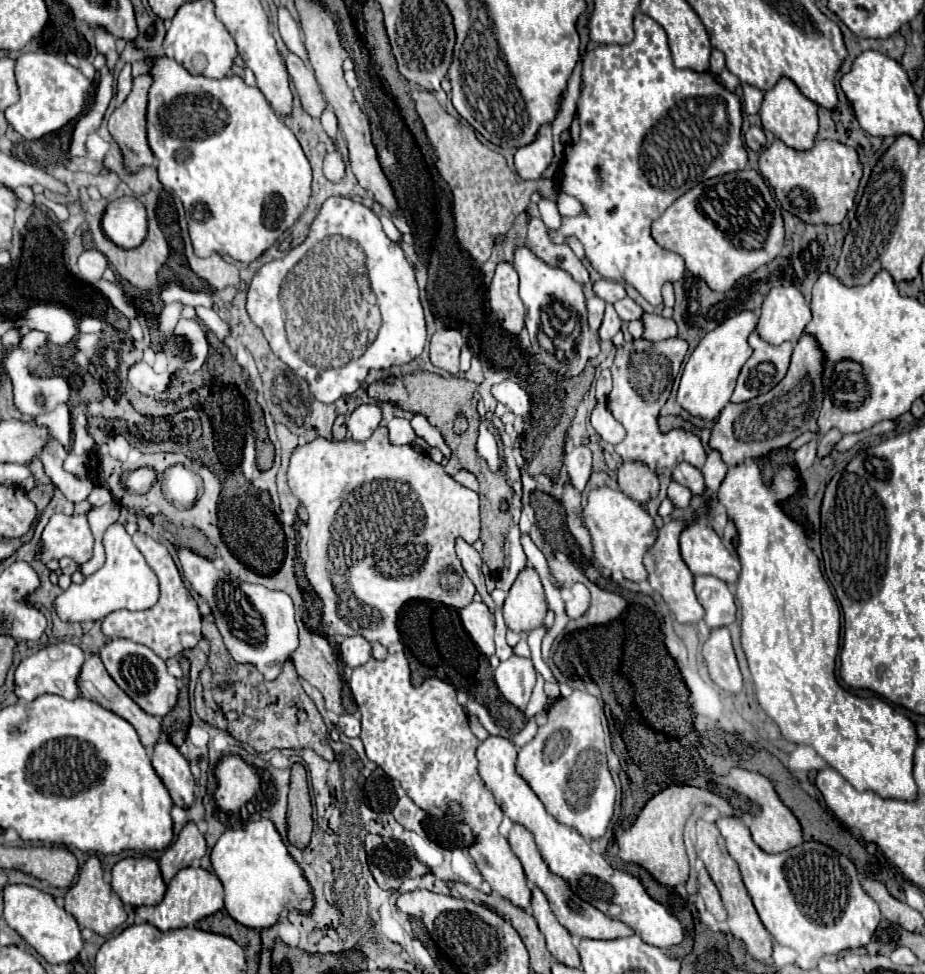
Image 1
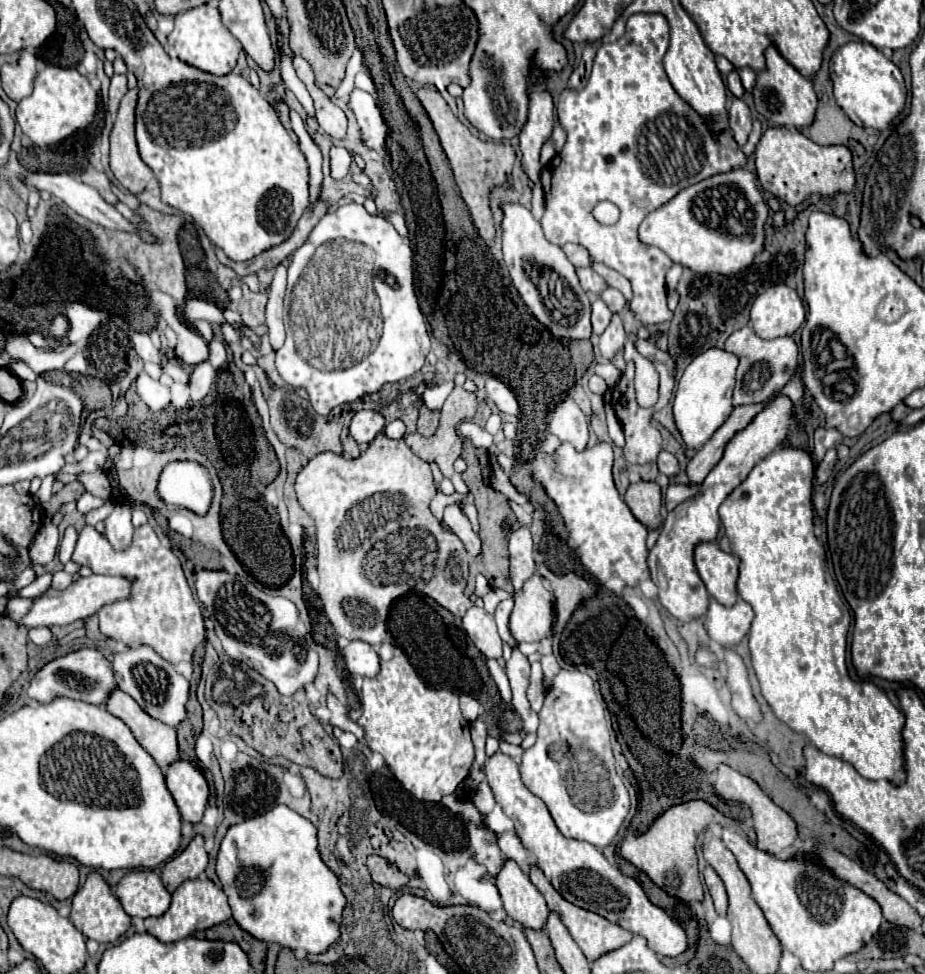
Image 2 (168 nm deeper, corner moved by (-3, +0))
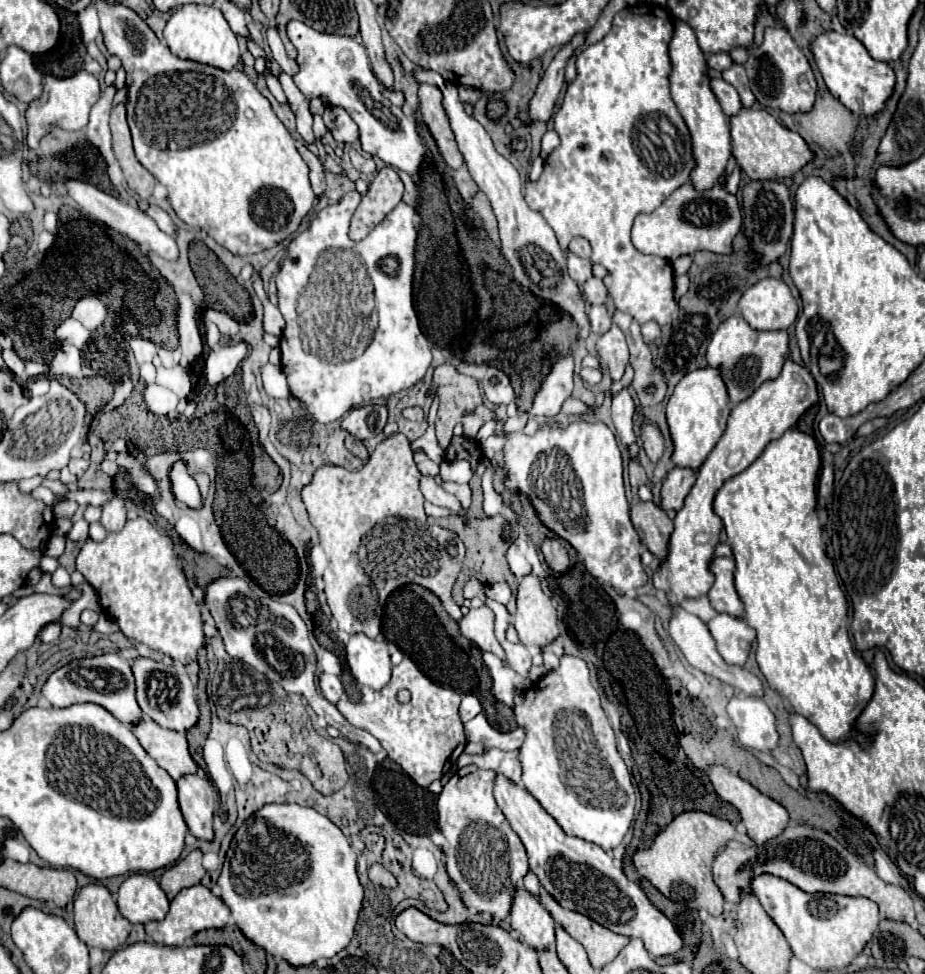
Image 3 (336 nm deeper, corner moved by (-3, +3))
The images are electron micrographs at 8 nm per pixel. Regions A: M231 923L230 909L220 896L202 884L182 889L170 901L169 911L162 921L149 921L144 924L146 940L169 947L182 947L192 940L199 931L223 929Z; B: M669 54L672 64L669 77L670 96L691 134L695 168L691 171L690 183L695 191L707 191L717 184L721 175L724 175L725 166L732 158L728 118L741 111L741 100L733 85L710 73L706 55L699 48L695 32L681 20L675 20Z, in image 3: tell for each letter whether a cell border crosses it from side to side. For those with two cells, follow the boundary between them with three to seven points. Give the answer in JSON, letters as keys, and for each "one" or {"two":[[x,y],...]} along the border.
{"A":"one","B":{"two":[[711,74],[708,79],[708,85],[718,105],[728,117]]}}

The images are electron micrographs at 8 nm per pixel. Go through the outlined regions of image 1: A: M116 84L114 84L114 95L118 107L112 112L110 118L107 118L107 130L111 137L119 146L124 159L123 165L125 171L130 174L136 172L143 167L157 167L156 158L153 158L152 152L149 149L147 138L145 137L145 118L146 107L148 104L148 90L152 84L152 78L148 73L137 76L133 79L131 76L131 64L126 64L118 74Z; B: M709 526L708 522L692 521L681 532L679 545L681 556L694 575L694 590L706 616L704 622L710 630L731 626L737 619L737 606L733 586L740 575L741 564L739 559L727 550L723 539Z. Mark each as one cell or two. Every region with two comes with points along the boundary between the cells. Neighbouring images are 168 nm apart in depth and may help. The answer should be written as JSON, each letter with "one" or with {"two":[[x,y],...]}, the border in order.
{"A":{"two":[[133,79],[129,94],[118,105]]},"B":{"two":[[694,576],[711,575],[732,586]]}}

